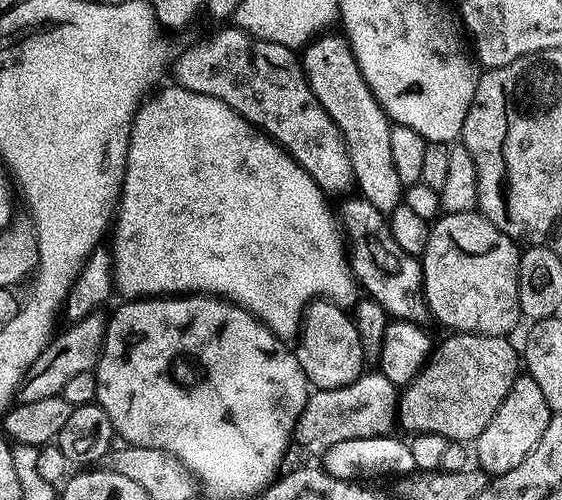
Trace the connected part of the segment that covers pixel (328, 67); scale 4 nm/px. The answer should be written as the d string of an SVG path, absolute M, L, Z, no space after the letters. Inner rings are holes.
M320 34L303 49L303 52L304 77L308 80L314 98L338 126L346 142L346 150L356 154L352 158L352 179L355 187L360 187L359 195L366 202L370 202L370 206L390 214L402 203L405 190L405 185L396 179L394 158L390 155L390 134L393 125L384 113L383 106L374 98L366 78L362 78L362 70L358 70L352 47L343 35ZM364 151L372 152L372 156L359 156L359 152Z

